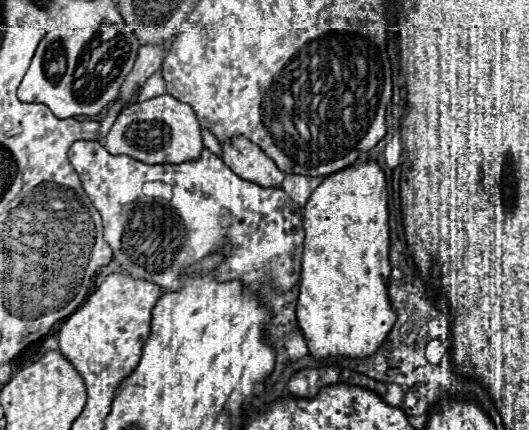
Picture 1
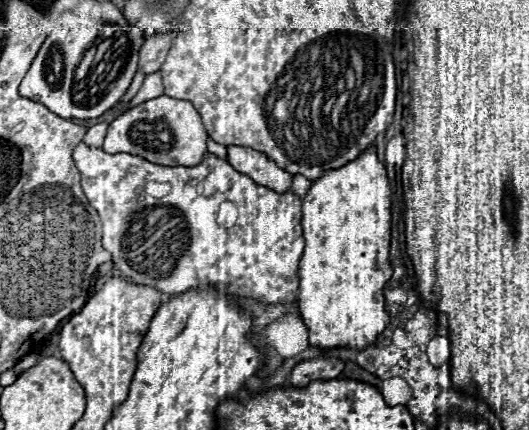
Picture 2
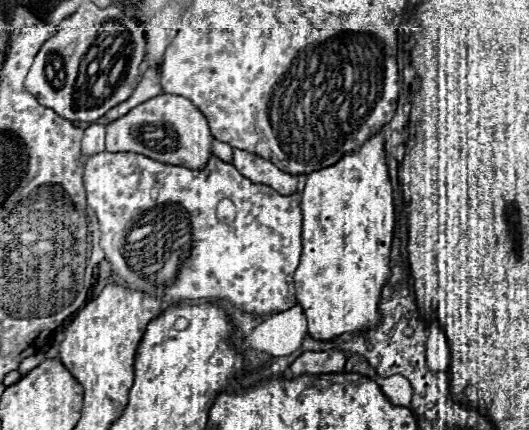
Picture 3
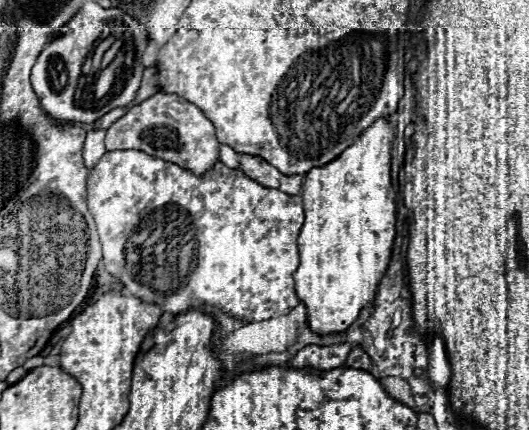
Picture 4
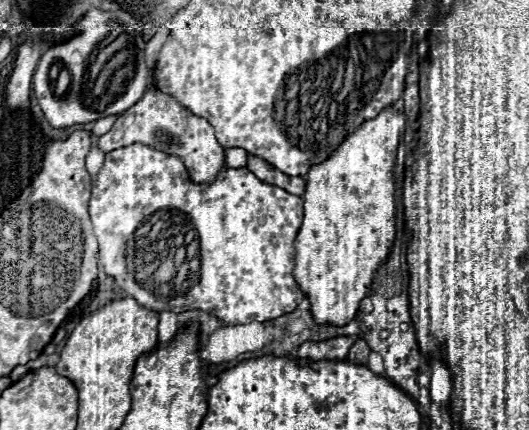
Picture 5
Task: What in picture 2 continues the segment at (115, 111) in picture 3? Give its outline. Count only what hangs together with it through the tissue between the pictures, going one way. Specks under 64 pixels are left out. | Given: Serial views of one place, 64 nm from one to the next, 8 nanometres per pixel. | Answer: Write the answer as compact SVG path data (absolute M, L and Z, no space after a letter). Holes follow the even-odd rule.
M158 72L148 74L148 76L144 78L144 84L142 84L142 88L138 90L138 94L136 94L130 102L126 102L126 104L118 104L118 106L114 106L112 112L114 112L114 116L118 116L118 114L122 114L124 110L128 110L128 108L132 108L132 106L138 106L138 104L142 104L142 102L146 102L146 100L158 98L158 96L162 96L162 94L164 94L162 76L160 76Z

